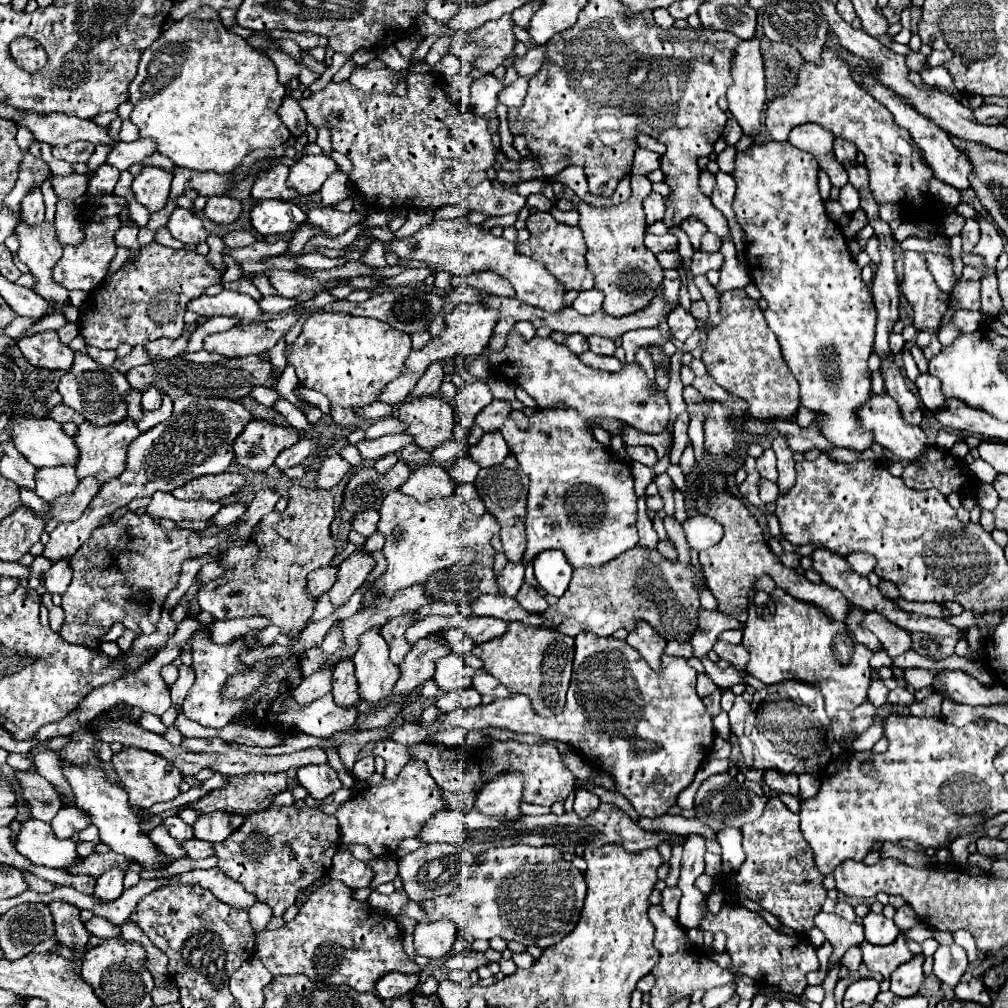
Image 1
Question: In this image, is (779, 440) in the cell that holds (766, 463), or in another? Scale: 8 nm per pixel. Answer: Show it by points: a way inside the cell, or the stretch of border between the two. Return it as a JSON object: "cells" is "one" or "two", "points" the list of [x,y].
{"cells":"two","points":[[771,448],[775,451],[775,456],[777,457],[777,470],[779,473],[779,479],[777,483]]}

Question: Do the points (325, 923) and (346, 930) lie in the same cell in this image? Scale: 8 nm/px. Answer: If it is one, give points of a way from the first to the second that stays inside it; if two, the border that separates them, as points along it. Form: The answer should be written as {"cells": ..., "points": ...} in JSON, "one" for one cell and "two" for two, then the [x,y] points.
{"cells":"one","points":[[337,923]]}

